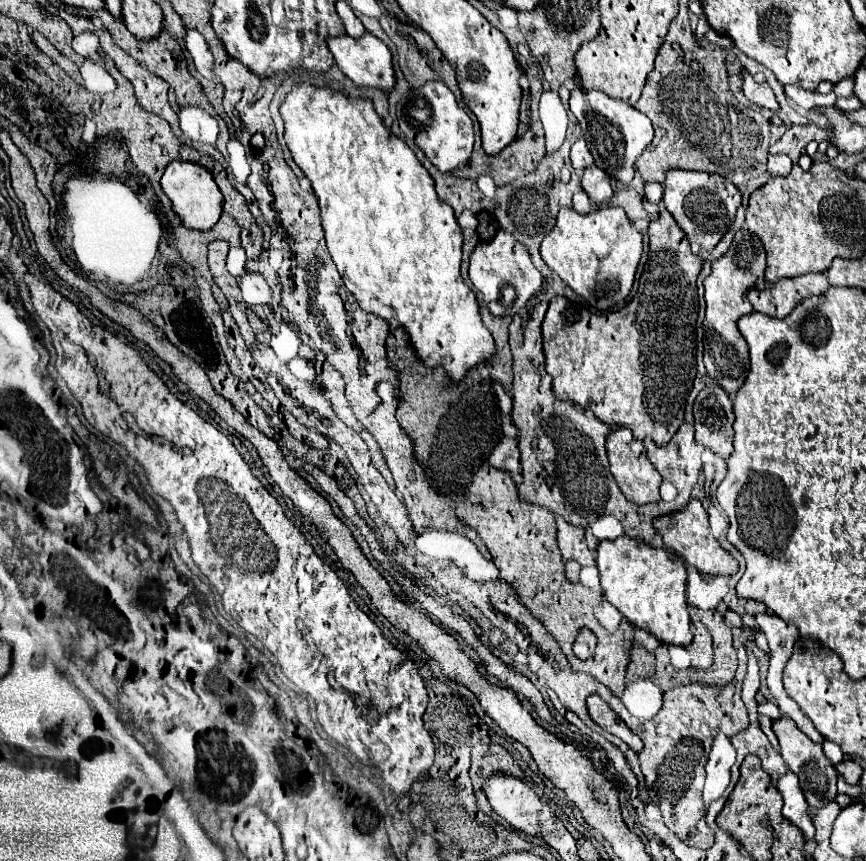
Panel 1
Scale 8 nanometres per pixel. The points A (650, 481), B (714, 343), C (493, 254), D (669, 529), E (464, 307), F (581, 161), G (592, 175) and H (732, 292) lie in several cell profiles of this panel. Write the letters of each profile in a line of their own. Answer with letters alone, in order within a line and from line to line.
A
B H
C
D
E
F
G

